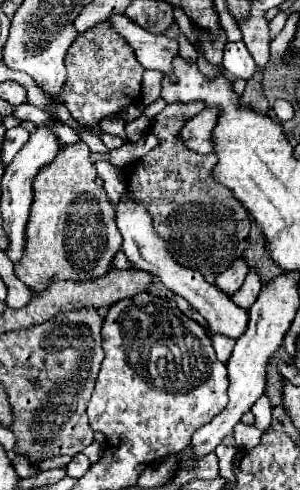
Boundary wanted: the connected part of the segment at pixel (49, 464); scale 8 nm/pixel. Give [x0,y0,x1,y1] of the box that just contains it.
[39,456,72,471]

